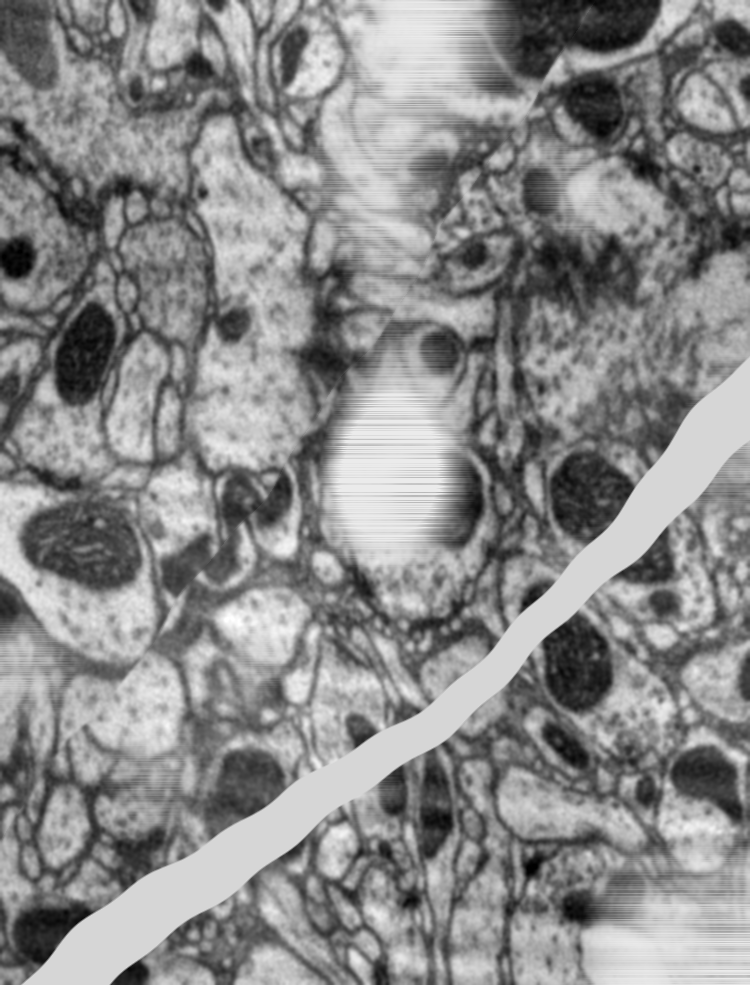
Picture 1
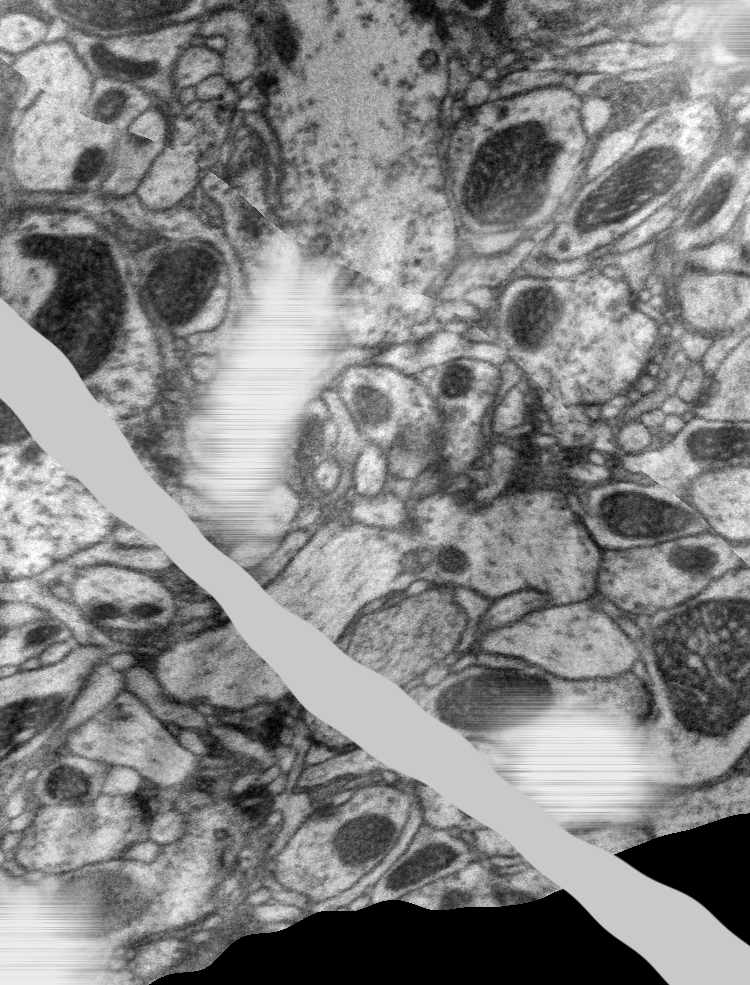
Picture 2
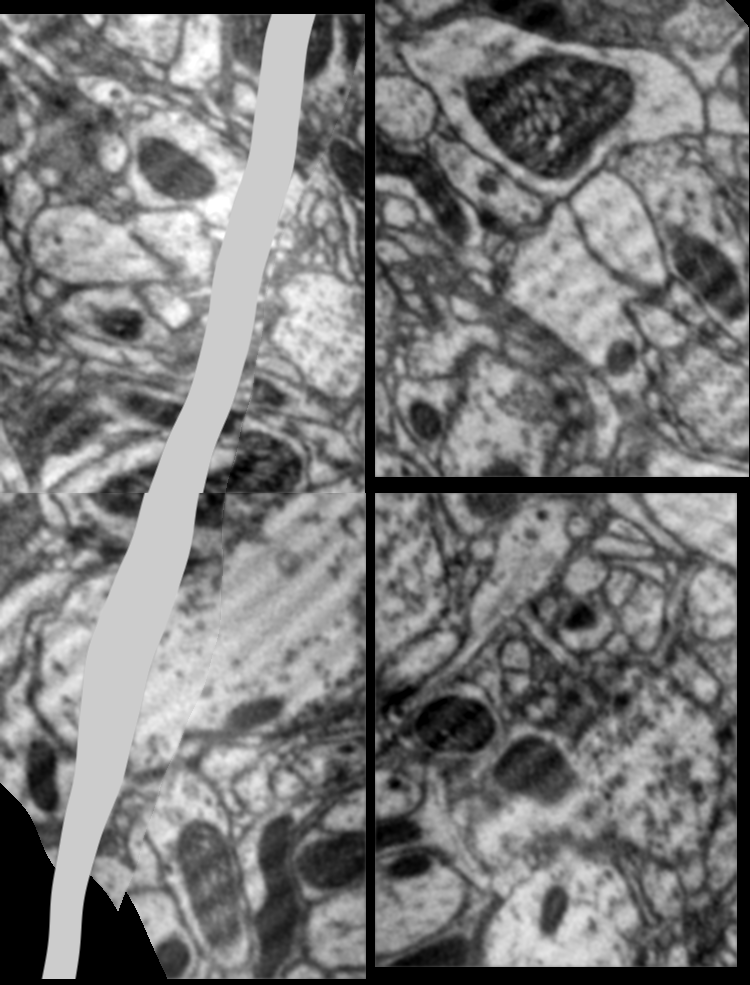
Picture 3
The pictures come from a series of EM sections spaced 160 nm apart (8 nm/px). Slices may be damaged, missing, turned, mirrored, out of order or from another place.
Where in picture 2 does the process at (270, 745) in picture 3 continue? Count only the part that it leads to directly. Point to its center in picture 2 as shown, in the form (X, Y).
(240, 56)

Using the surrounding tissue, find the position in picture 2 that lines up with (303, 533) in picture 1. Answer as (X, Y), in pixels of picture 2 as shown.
(648, 485)

